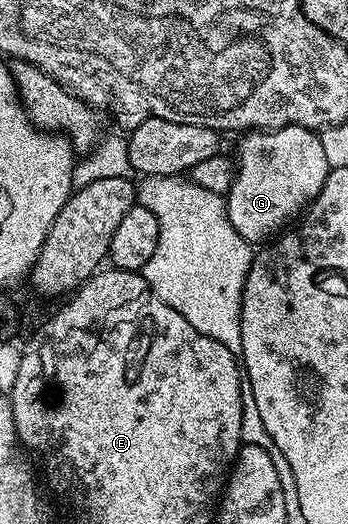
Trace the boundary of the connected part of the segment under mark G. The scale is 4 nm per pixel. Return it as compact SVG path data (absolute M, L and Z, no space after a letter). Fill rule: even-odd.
M278 127L275 131L254 129L243 134L241 139L242 144L238 147L238 159L236 155L234 184L224 196L226 216L232 229L236 229L236 233L240 233L240 237L244 237L246 243L262 245L273 240L287 224L297 220L314 202L324 181L330 176L331 168L327 158L324 157L324 148L319 132L308 127Z

